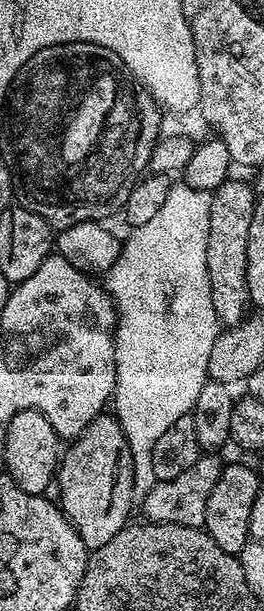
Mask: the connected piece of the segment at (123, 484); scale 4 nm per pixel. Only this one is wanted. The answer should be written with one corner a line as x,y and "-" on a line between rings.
102,412
98,418
91,420
91,424
87,424
87,428
77,438
72,439
69,451
64,451
63,457
59,462
59,469
55,475
56,489
61,489
61,498
59,497
59,505
65,515
69,517
69,522
79,532
79,536
83,540
85,549
92,552
103,548
103,544
107,544
107,540
111,540
111,536
115,536
121,530
124,530
130,521
129,509
135,506
133,500
133,461
131,460
131,448
127,444
127,436
123,436
123,428
117,423
116,417
112,413

